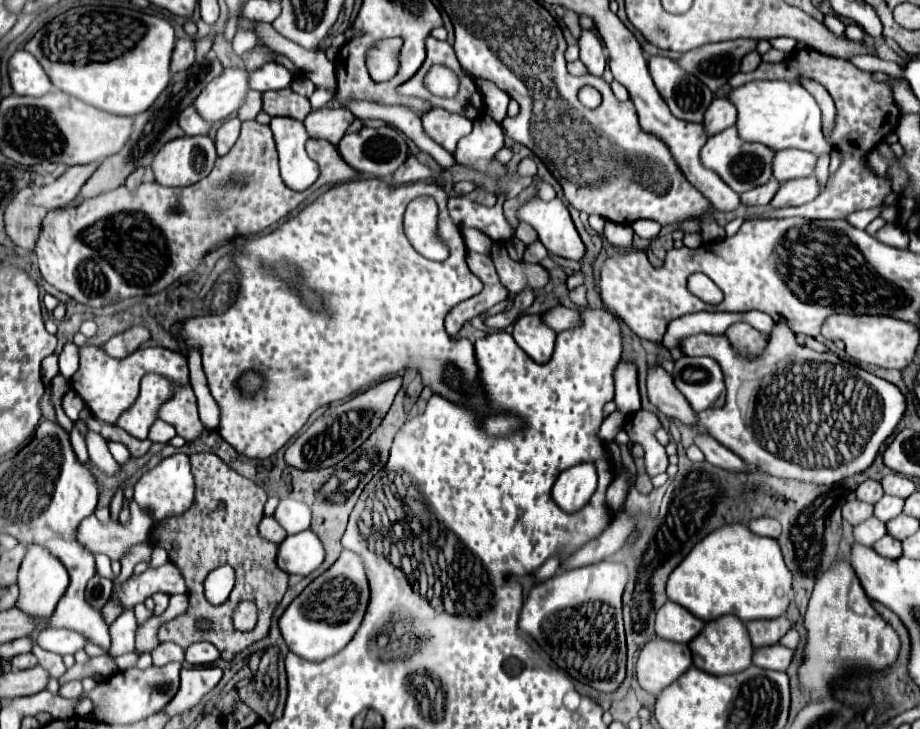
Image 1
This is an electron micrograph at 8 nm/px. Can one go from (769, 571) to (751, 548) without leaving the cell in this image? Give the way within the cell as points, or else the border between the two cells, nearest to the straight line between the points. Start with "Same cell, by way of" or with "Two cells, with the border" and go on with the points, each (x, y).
Same cell, by way of (762, 560)

